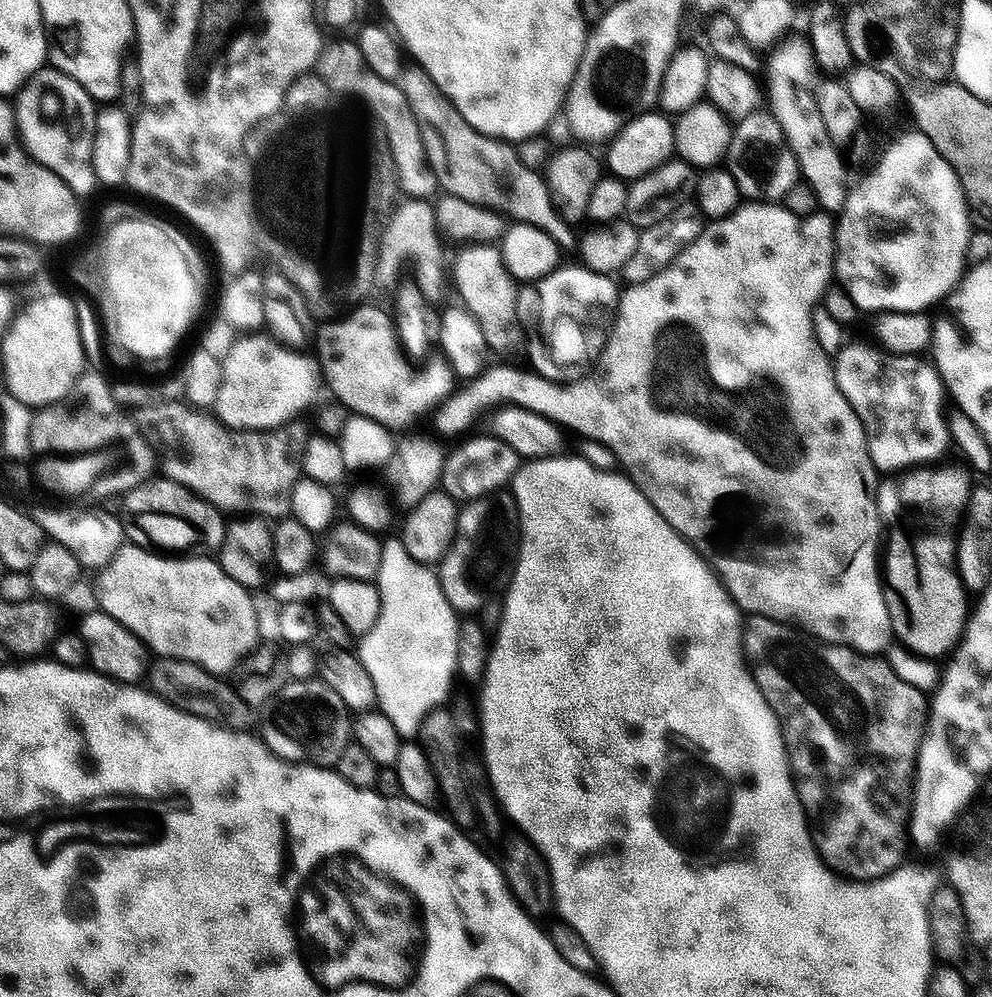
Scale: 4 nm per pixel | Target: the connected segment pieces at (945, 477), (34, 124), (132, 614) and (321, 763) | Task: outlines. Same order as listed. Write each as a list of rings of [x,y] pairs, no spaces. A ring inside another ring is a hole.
[[[917,466],[891,478],[881,479],[876,485],[876,505],[880,523],[886,533],[886,547],[882,552],[882,576],[886,581],[887,591],[884,597],[888,603],[892,635],[905,648],[920,656],[944,658],[960,643],[970,615],[970,596],[956,571],[956,537],[964,506],[968,503],[970,483],[968,484],[969,473],[963,467],[936,467],[938,466]]]
[[[45,66],[15,93],[14,111],[20,143],[33,160],[58,174],[77,198],[85,198],[98,188],[91,164],[98,104],[78,81],[65,72]]]
[[[125,542],[99,576],[99,611],[126,626],[126,630],[130,630],[130,634],[138,637],[149,653],[157,657],[172,656],[176,660],[194,662],[199,668],[223,677],[228,674],[224,672],[235,673],[261,643],[260,616],[252,601],[253,593],[223,572],[219,559],[204,554],[161,554]]]
[[[323,679],[292,680],[264,707],[259,709],[258,735],[264,744],[278,758],[292,764],[314,764],[317,768],[332,768],[342,750],[354,736],[354,716],[349,712],[346,702],[330,690]]]

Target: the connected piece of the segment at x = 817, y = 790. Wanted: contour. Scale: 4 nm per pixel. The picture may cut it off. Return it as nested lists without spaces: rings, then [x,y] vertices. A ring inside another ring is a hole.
[[[749,615],[743,621],[740,637],[744,647],[744,658],[748,661],[748,669],[752,672],[754,682],[758,690],[762,690],[762,698],[766,698],[770,710],[774,710],[780,723],[788,765],[792,767],[792,780],[796,783],[796,793],[802,802],[805,814],[808,815],[812,841],[816,843],[818,854],[836,875],[861,882],[887,876],[895,868],[901,867],[903,860],[900,859],[904,856],[904,840],[906,844],[906,823],[910,811],[916,755],[920,749],[920,740],[924,737],[924,726],[928,723],[929,697],[914,686],[910,686],[910,682],[902,682],[902,678],[894,674],[887,659],[876,654],[855,652],[844,644],[828,644],[824,640],[817,640],[815,636],[809,636],[807,632],[786,624],[783,620]]]

